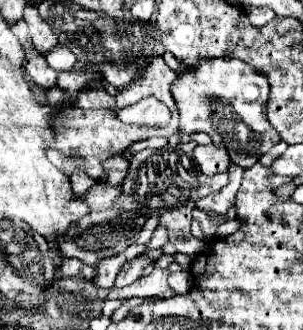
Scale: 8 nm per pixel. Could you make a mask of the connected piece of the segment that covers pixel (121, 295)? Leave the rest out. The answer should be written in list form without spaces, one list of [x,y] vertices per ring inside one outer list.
[[[155,269],[151,275],[141,277],[135,285],[123,288],[112,287],[109,297],[111,299],[128,299],[133,296],[151,297],[151,295],[161,295],[167,291],[167,269]]]

